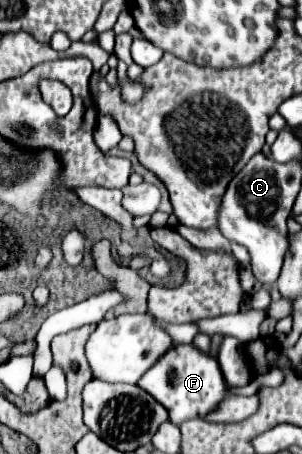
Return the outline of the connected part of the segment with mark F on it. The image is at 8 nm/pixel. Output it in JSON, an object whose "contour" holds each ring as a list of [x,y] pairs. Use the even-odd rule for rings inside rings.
{"contour":[[[181,343],[167,349],[167,353],[163,353],[157,363],[137,381],[137,385],[167,409],[169,419],[175,425],[199,415],[207,415],[227,395],[227,385],[217,361],[193,345]]]}

